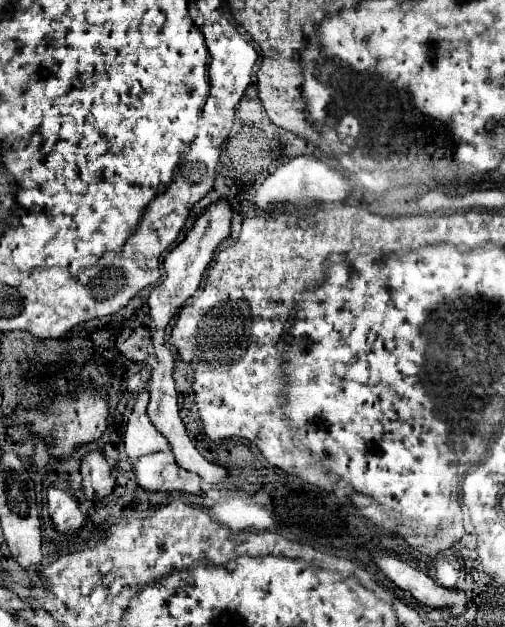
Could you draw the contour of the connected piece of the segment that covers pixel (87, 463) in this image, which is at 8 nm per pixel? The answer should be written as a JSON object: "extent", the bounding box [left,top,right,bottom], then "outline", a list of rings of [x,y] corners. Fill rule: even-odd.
{"extent":[80,451,116,501],"outline":[[[90,451],[82,459],[80,475],[82,475],[82,489],[88,501],[100,501],[108,497],[116,485],[116,479],[112,477],[108,463],[100,451]]]}

